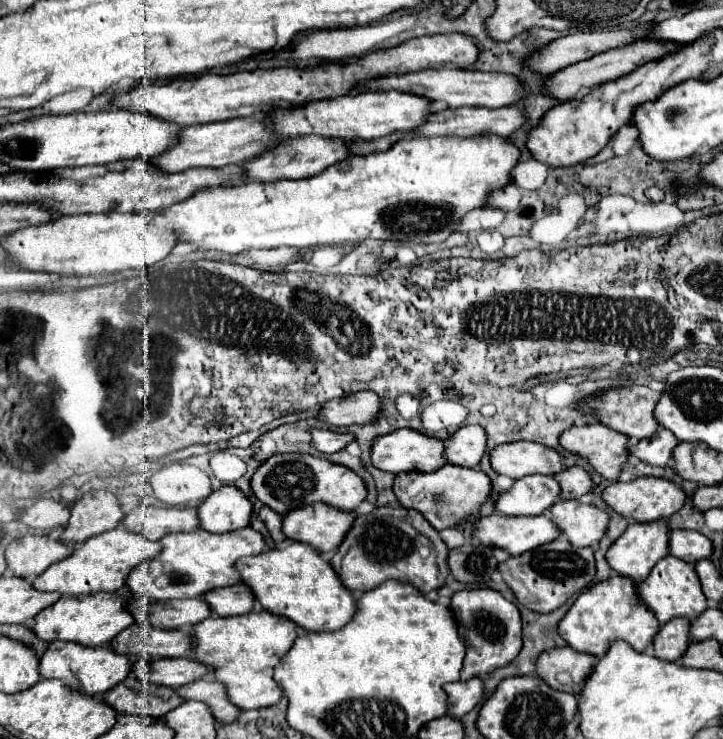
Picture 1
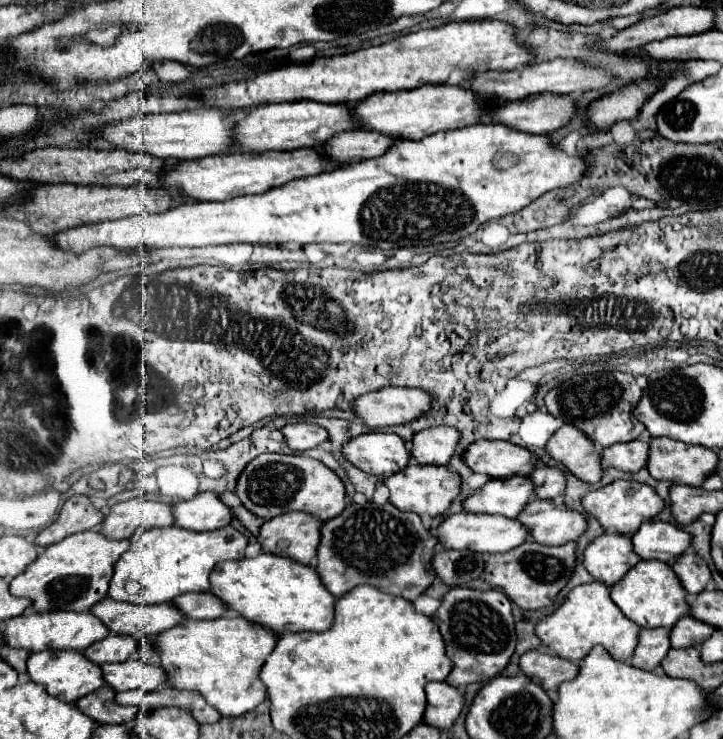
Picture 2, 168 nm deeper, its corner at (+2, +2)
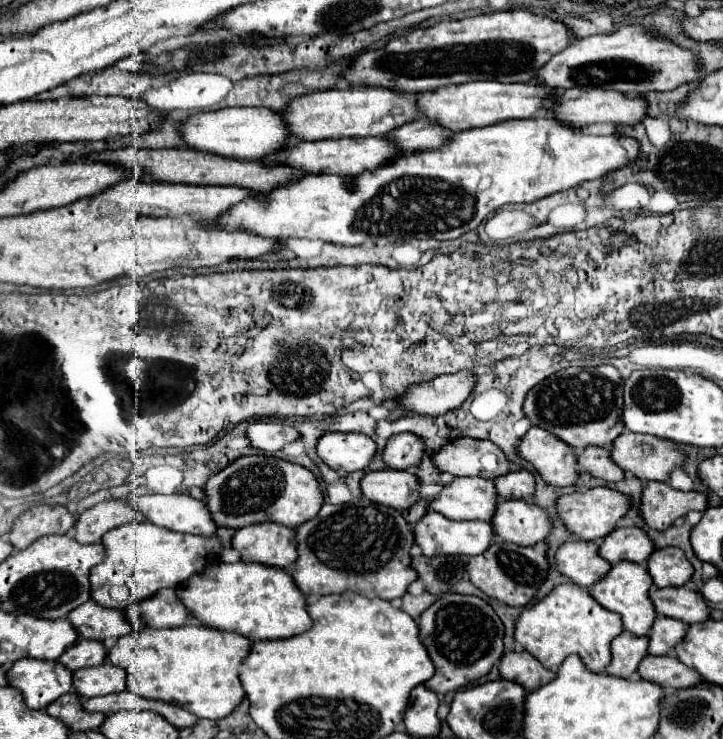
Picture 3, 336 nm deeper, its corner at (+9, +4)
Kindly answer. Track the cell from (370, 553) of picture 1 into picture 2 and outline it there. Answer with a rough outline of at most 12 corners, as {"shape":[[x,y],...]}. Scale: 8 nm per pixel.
{"shape":[[391,503],[321,525],[315,571],[415,601],[437,539]]}

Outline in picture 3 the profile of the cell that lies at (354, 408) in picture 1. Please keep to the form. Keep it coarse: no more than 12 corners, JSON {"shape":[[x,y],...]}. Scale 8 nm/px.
{"shape":[[468,371],[416,383],[396,401],[402,411],[442,415],[476,385]]}

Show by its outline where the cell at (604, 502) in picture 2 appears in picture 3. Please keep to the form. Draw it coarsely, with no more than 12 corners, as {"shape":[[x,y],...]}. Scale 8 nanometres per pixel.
{"shape":[[616,489],[562,495],[558,515],[574,535],[602,541],[630,511]]}

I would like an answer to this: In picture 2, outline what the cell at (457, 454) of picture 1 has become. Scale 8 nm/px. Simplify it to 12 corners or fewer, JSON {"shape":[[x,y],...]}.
{"shape":[[431,427],[413,435],[419,465],[447,465],[459,433]]}

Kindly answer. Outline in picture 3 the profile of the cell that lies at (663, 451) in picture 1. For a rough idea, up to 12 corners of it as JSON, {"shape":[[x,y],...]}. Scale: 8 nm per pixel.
{"shape":[[586,447],[578,465],[604,481],[622,481],[624,471],[608,447]]}

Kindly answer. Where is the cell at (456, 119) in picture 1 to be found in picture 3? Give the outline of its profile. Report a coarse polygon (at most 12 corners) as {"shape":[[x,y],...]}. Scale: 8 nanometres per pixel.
{"shape":[[566,89],[550,111],[566,125],[634,125],[646,103],[618,91]]}

